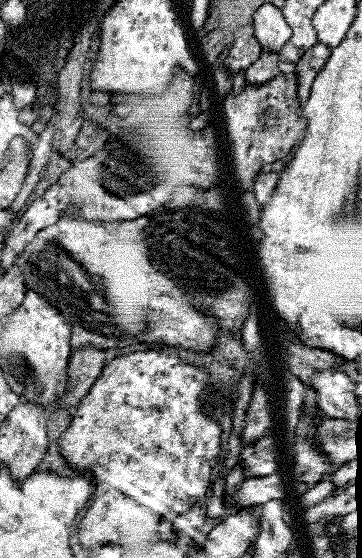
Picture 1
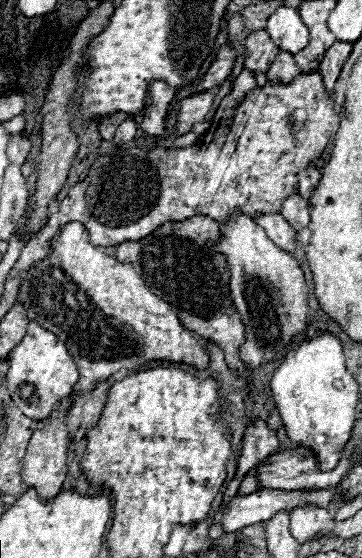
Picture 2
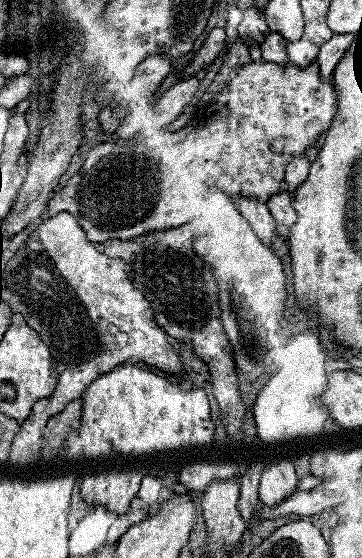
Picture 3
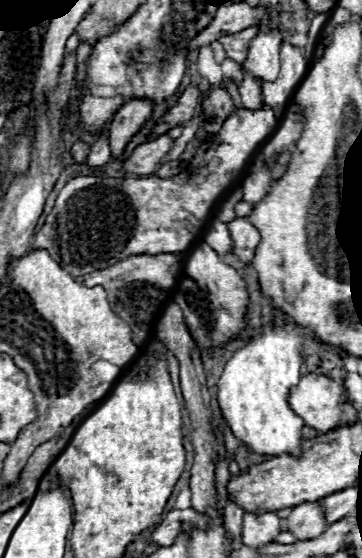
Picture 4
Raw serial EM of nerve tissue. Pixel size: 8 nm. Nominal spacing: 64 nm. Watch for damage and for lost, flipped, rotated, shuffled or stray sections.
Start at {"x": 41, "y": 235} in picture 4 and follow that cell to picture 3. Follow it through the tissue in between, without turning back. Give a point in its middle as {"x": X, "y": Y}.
{"x": 243, "y": 142}

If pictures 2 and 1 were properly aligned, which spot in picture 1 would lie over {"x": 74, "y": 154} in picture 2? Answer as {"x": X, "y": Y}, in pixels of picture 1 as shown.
{"x": 86, "y": 124}

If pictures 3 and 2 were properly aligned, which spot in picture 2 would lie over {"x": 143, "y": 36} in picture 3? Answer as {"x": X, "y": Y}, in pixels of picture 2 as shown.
{"x": 148, "y": 54}

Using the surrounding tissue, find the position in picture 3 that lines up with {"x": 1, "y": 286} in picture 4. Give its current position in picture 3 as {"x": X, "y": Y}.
{"x": 21, "y": 241}

